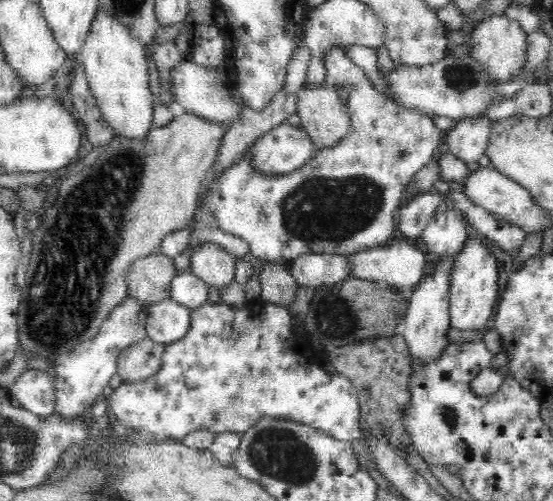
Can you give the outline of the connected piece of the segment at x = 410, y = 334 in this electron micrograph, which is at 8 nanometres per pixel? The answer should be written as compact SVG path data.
M447 255L447 262L441 259L434 273L431 276L425 276L418 287L414 288L414 294L400 329L400 333L406 340L408 351L410 351L411 362L428 364L430 360L436 360L442 354L442 351L451 344L447 338L447 333L451 330L450 280L452 280L452 272L454 272L452 268L454 268L453 260L456 255Z

